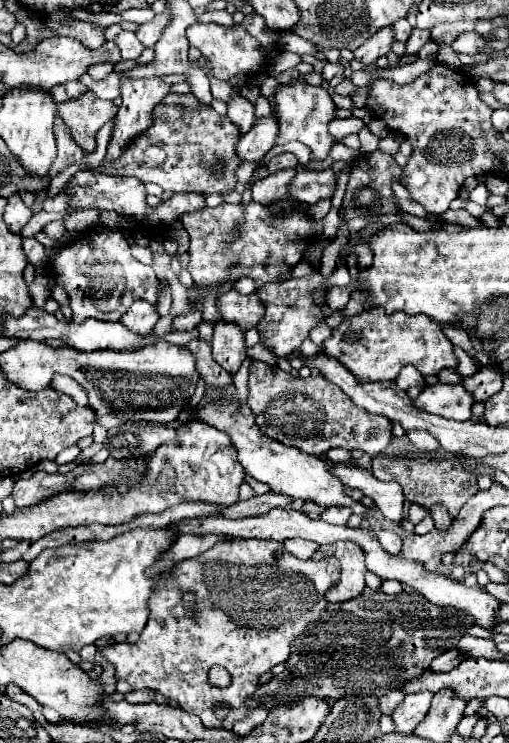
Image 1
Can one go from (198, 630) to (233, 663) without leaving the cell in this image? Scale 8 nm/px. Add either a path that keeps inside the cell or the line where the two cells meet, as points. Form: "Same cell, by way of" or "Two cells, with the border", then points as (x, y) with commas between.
Same cell, by way of (236, 646)

